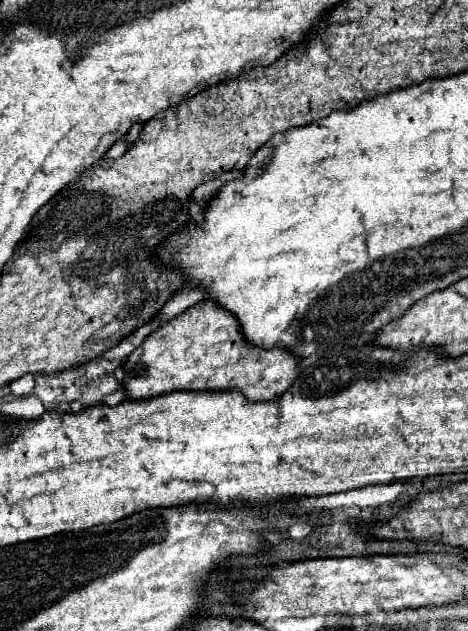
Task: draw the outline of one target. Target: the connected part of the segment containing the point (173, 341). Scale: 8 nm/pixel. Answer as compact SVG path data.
M202 300L188 308L184 314L168 320L164 326L156 328L144 344L134 350L124 366L124 386L130 400L146 400L166 392L176 390L242 390L242 394L252 402L266 402L282 396L300 374L300 360L284 348L248 348L244 336L240 336L240 324L224 308L216 308L212 300Z

